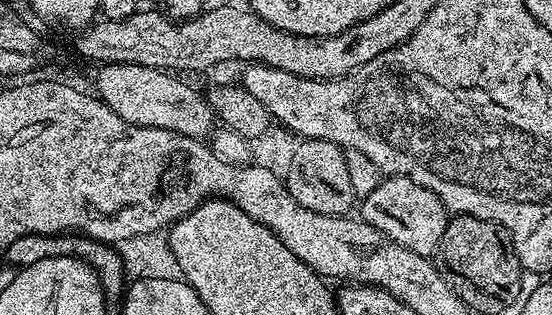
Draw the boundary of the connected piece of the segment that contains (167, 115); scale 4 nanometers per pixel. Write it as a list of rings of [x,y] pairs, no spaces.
[[[103,63],[96,68],[93,75],[93,87],[98,99],[105,102],[123,121],[127,121],[136,127],[154,127],[155,129],[167,129],[180,135],[186,135],[192,139],[204,140],[214,130],[215,116],[213,107],[204,94],[200,95],[189,83],[184,83],[184,78],[176,74],[161,71],[158,67],[147,65],[127,65],[126,63]]]

